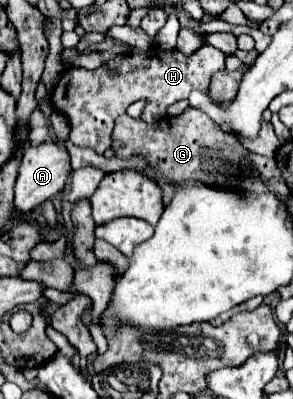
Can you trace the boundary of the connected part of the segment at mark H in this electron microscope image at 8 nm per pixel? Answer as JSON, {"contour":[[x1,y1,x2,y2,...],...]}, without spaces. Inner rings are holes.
{"contour":[[203,45,193,55,185,55,177,49,173,51,163,51,157,47,151,47,149,51,133,49,129,55,117,57,95,71,87,71,83,67,67,69,61,75,57,87,53,89,51,103,53,109,67,115,71,125,69,139,73,141,73,145,91,147,97,153,105,153,111,147,111,131,115,119,123,115,131,103,143,99,147,105,143,107,141,119,145,123,155,123,157,117,165,115,165,109,171,103,187,99,191,91,207,93,211,75,217,69,225,69,223,61,225,61,223,51,211,45],[111,67,117,69,115,77,109,75]]}

